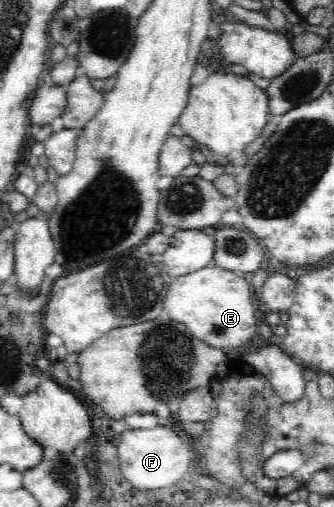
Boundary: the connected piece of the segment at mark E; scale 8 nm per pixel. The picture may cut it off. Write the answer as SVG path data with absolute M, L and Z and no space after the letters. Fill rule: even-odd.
M213 264L194 271L190 275L173 278L163 301L164 312L169 319L184 324L196 339L206 345L214 349L233 351L235 347L240 347L240 345L244 345L246 341L252 339L252 336L258 333L259 329L259 326L256 325L256 311L252 307L252 298L255 292L252 290L251 284L248 285L246 281L249 281L249 277L240 276L233 271L222 269Z

